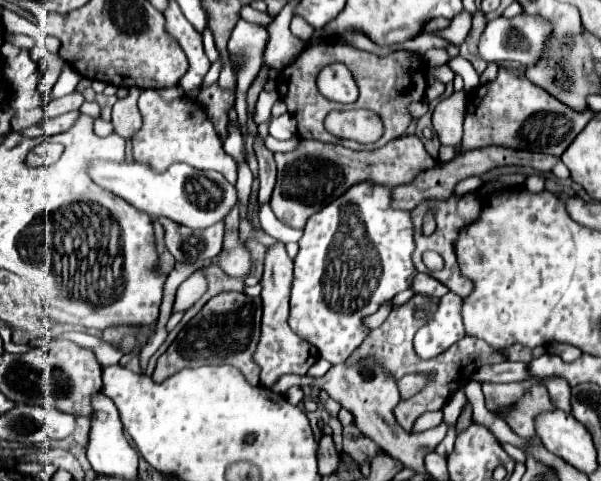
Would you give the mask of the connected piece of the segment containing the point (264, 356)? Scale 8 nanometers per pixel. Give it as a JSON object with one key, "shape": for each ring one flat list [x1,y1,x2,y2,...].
{"shape":[[277,243,275,247,267,249,265,271,263,271,263,279,261,279,263,325,261,325,261,341,255,351,255,363,261,367,261,385,265,385,265,387,271,387,277,381,277,377,281,377,285,373,305,375,309,371,309,367,319,359,317,347,313,347,305,339,297,337,287,325,291,283,293,283,293,259,287,255,285,245]]}

